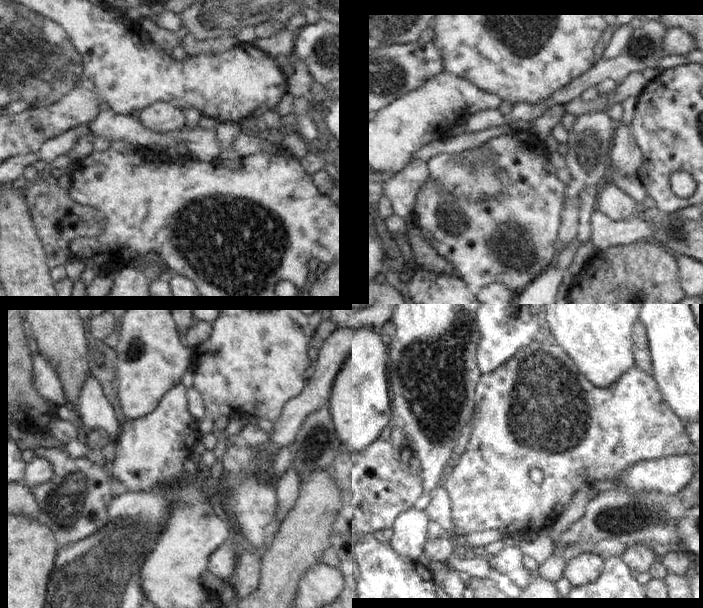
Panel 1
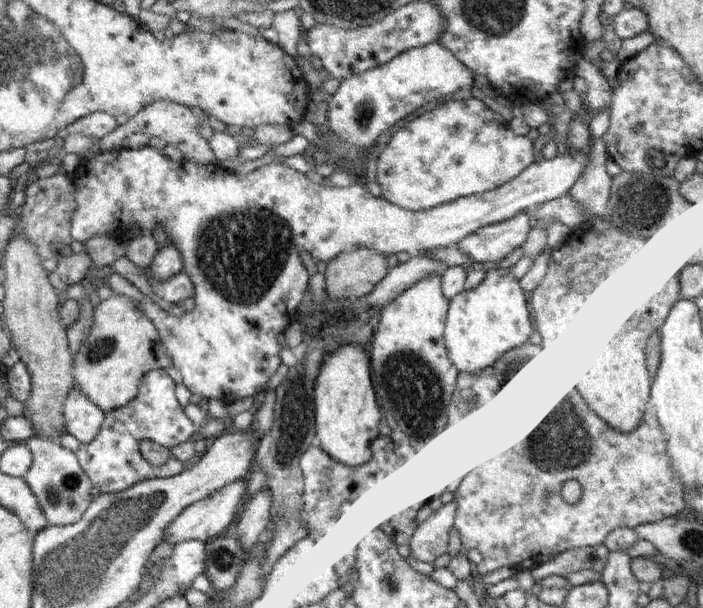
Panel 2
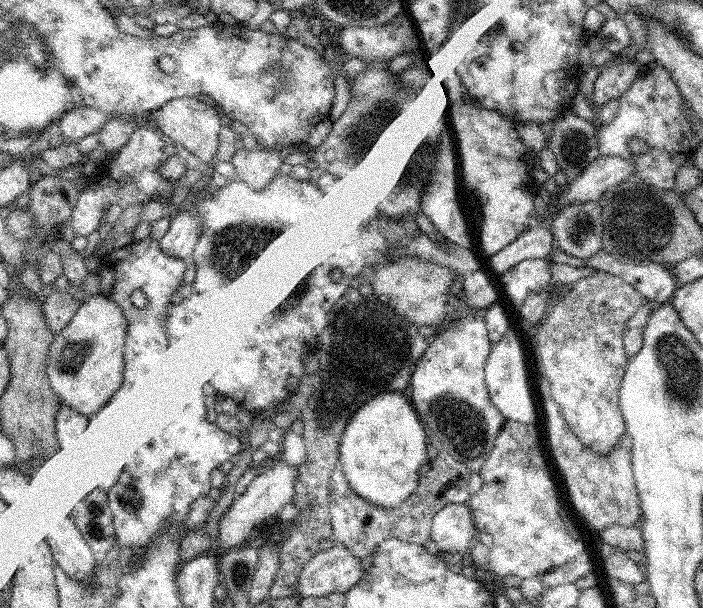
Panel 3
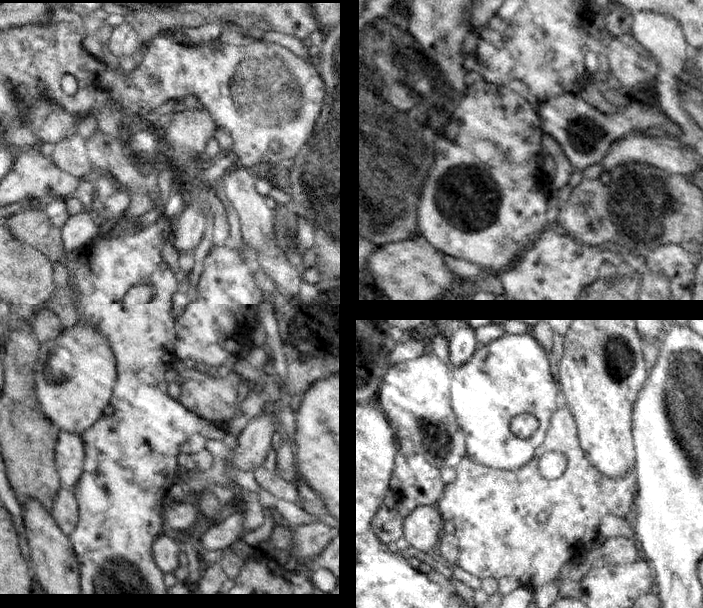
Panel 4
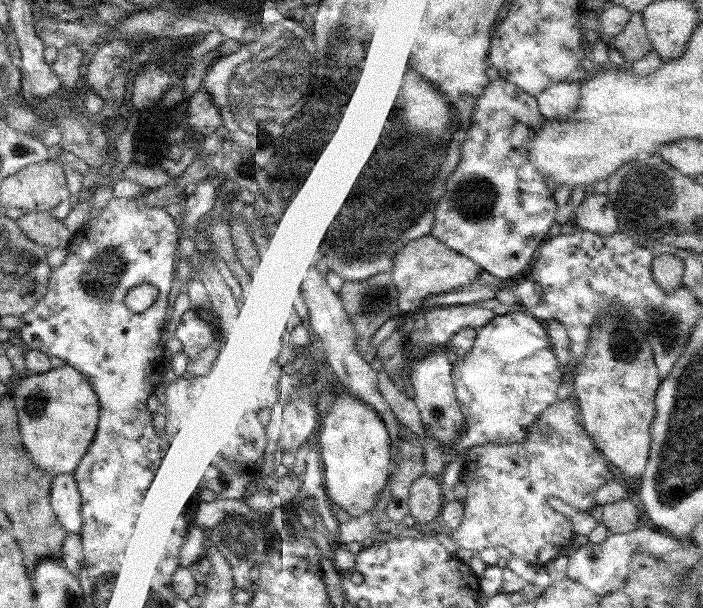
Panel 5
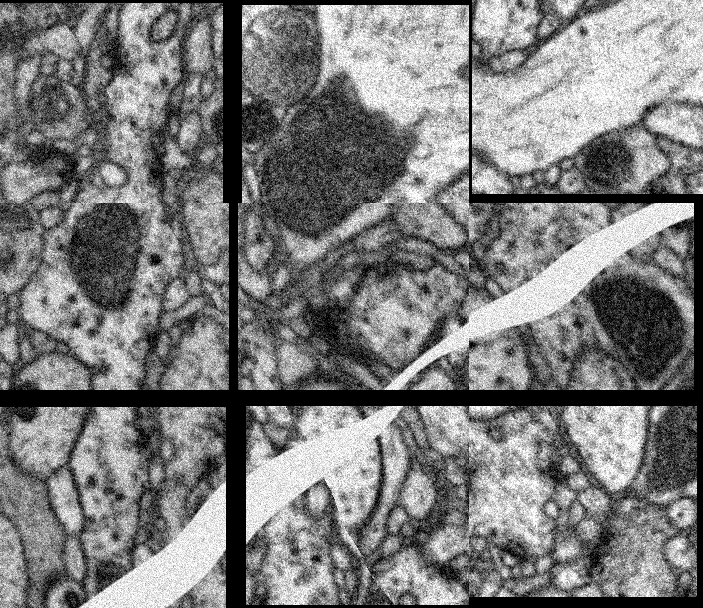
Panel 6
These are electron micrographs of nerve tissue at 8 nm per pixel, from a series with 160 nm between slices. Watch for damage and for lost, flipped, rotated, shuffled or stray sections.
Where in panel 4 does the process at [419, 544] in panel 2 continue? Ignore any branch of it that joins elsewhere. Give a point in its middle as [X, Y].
[424, 527]

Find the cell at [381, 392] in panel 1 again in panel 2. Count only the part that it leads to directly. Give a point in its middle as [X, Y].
[348, 419]

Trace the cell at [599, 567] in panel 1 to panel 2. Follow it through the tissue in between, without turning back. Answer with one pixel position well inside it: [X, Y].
[585, 601]

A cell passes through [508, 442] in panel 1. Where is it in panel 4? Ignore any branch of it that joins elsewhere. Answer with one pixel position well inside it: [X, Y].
[495, 511]

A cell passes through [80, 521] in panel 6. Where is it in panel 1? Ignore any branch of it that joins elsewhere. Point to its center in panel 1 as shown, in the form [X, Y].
[97, 412]

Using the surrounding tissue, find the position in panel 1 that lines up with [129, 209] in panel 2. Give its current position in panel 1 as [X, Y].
[125, 211]

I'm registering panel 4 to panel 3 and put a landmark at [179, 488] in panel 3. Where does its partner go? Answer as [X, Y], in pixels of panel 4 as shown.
[147, 463]

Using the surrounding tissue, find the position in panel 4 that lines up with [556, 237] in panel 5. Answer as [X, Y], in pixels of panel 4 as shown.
[547, 241]

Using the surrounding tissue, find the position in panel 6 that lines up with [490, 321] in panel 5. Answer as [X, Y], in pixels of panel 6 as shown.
[466, 288]

